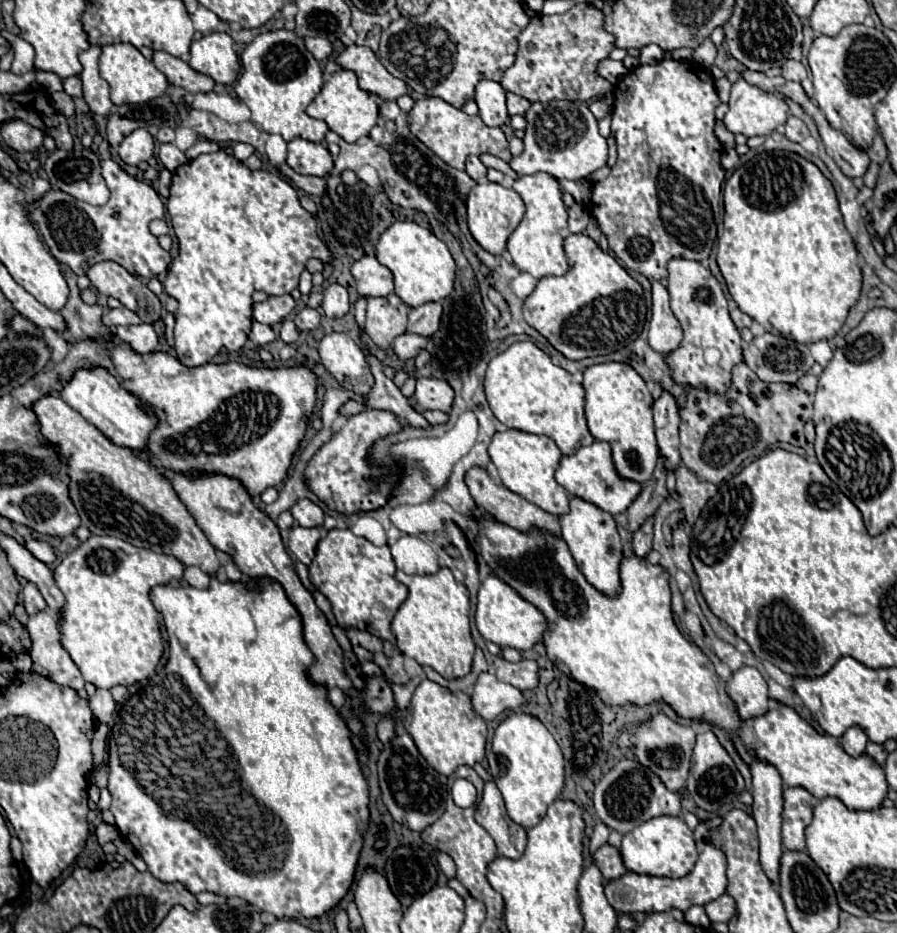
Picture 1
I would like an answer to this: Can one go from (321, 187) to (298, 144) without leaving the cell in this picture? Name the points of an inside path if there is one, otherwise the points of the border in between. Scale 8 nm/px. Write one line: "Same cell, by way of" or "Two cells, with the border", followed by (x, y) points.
Two cells, with the border (286, 164), (289, 167), (291, 167), (291, 169), (293, 169), (295, 173), (299, 173), (299, 175), (326, 178)

